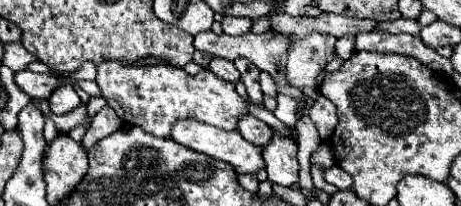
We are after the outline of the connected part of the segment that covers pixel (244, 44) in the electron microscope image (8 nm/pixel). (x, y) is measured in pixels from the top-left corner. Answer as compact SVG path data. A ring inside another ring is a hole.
M207 30L207 32L201 32L201 34L197 34L195 38L193 38L193 46L195 46L195 50L203 50L203 52L209 52L209 54L213 54L213 56L221 56L221 58L225 58L225 60L235 60L235 58L239 58L239 56L243 56L243 58L247 58L249 62L253 62L257 68L261 68L261 70L267 70L273 78L275 78L275 84L277 84L277 90L281 90L283 94L287 94L287 96L303 96L301 94L301 90L293 90L293 86L289 86L287 82L285 82L285 54L287 54L287 38L283 36L283 34L279 34L279 32L275 32L275 30L269 30L269 32L265 32L265 34L253 34L253 32L247 32L247 34L241 34L241 36L229 36L229 34L221 34L221 36L217 36L215 32L211 32L211 30Z

